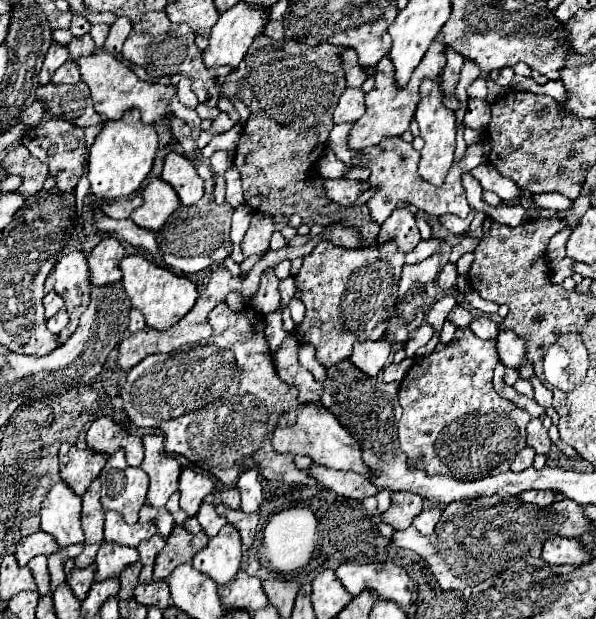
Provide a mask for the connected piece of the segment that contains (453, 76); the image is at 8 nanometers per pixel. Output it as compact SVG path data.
M447 48L447 64L445 64L443 76L441 76L441 88L447 98L455 96L455 86L459 82L459 74L461 74L463 64L465 64L465 58L461 54L457 54L455 50Z

